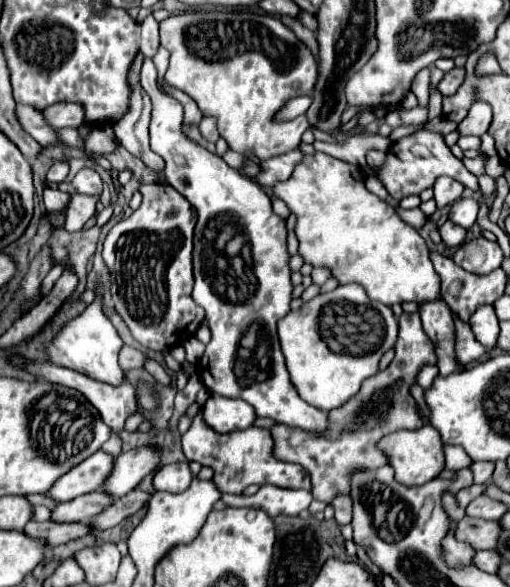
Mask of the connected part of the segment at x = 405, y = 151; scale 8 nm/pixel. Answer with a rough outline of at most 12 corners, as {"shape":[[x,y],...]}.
{"shape":[[415,131],[369,167],[395,201],[441,175],[479,189],[443,135]]}

